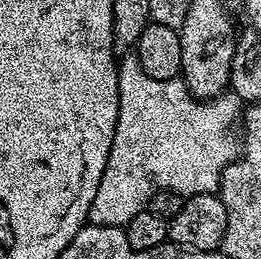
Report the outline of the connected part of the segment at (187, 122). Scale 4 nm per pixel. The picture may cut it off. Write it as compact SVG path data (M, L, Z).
M131 51L119 60L118 63L118 118L116 119L116 135L112 139L112 151L108 151L108 167L104 167L104 175L100 175L100 187L96 187L96 199L92 199L92 207L90 208L89 224L92 225L116 225L124 227L136 215L140 215L140 211L147 208L152 199L152 195L161 189L168 191L176 191L183 195L191 193L218 193L222 184L222 172L225 171L227 165L230 164L236 153L236 133L234 141L234 133L230 128L235 128L236 117L234 121L234 112L238 108L243 108L244 102L233 93L227 91L221 93L220 96L213 99L199 99L191 93L185 80L175 79L173 81L165 81L164 79L152 79L152 75L144 75L144 71L140 67L140 59L137 52Z

